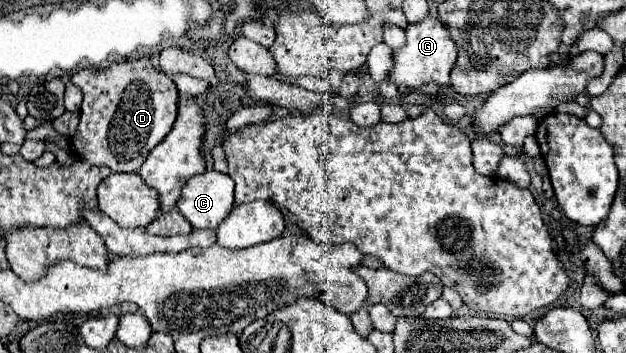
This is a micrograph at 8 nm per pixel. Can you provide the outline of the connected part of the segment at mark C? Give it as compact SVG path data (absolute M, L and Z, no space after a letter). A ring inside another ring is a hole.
M214 169L192 175L176 207L194 229L216 229L234 207L234 181Z

